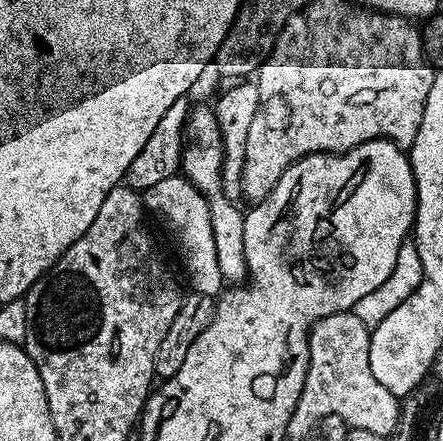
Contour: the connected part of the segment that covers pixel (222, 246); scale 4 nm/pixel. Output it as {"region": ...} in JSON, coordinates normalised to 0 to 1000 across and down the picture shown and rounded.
{"region":[[[431,240],[429,261],[420,268],[418,324],[411,338],[411,370],[406,388],[418,404],[436,410],[474,454],[474,490],[479,492],[479,537],[488,542],[488,592],[497,592],[497,619],[503,635],[519,646],[537,646],[558,630],[555,585],[551,583],[551,501],[555,499],[549,472],[535,458],[517,454],[501,440],[501,376],[503,329],[497,302],[497,283],[488,274],[488,256],[481,240]]]}

